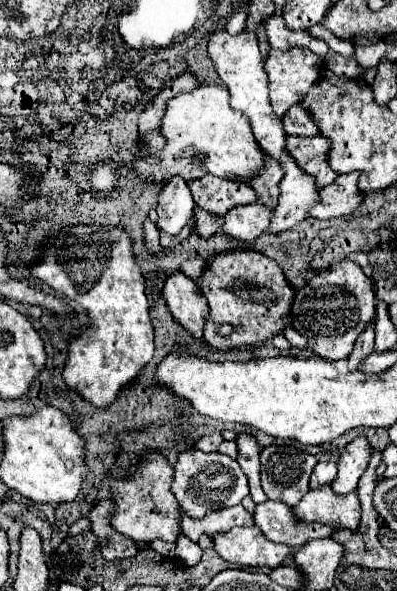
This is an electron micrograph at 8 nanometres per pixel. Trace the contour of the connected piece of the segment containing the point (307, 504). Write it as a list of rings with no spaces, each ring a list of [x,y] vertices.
[[[325,485],[315,491],[309,491],[293,507],[293,515],[297,521],[325,523],[329,527],[357,531],[361,509],[359,509],[357,493],[349,493],[349,495],[335,493],[333,495],[331,487]]]

